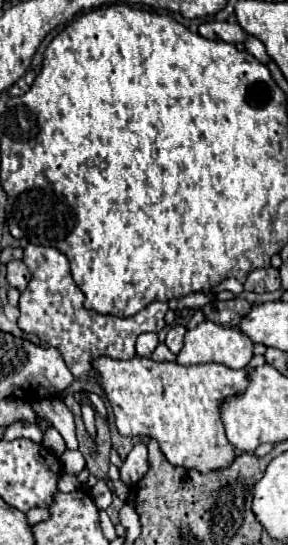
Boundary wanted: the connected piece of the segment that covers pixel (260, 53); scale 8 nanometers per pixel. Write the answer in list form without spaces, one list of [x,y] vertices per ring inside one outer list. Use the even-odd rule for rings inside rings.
[[[247,37],[245,39],[245,49],[249,51],[249,53],[253,53],[255,57],[257,57],[257,61],[261,61],[261,63],[267,63],[269,61],[269,55],[265,53],[265,47],[261,45],[261,41],[257,39],[257,37]]]

